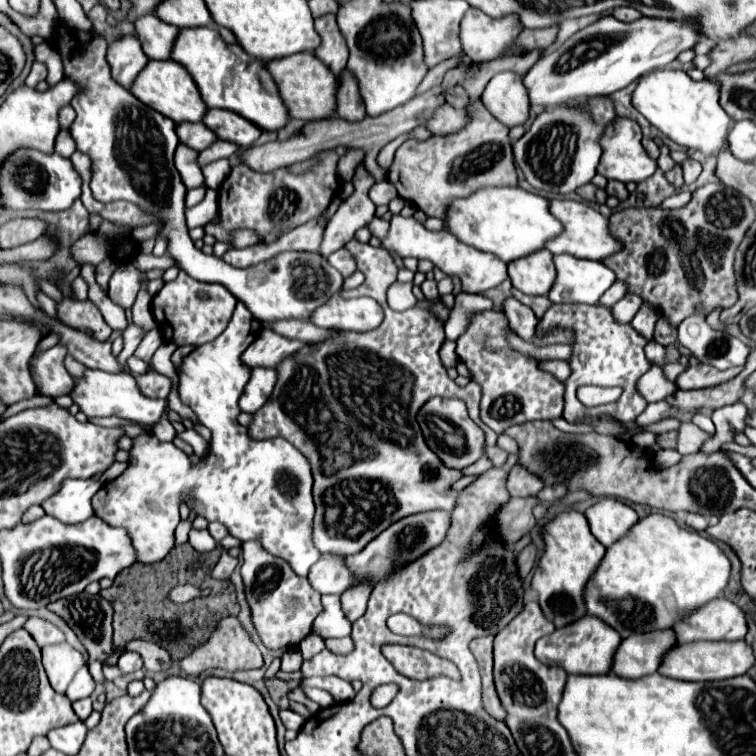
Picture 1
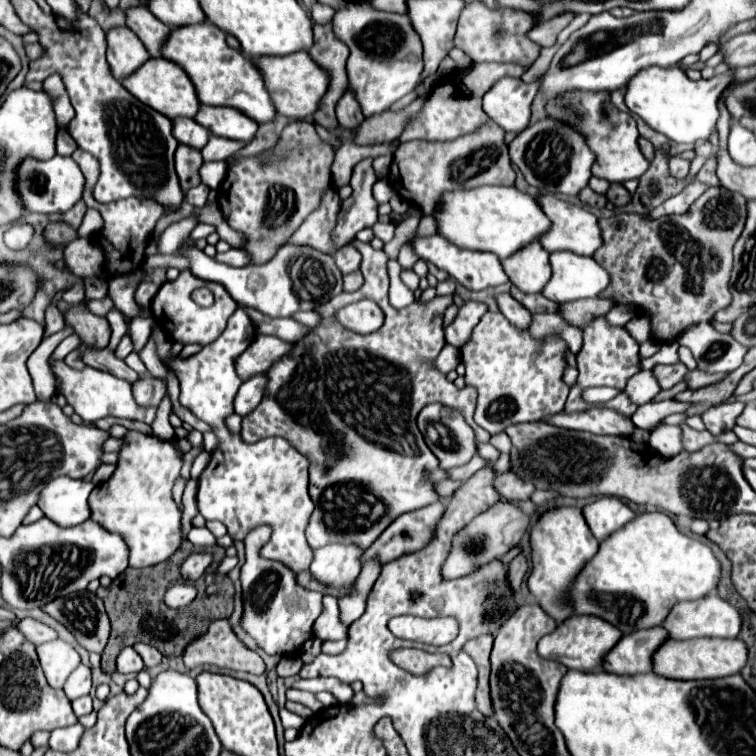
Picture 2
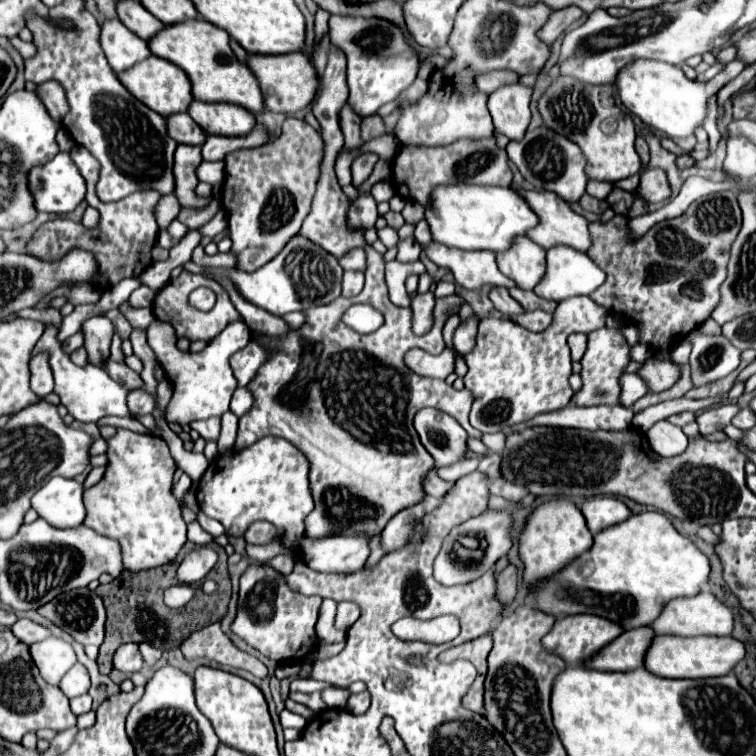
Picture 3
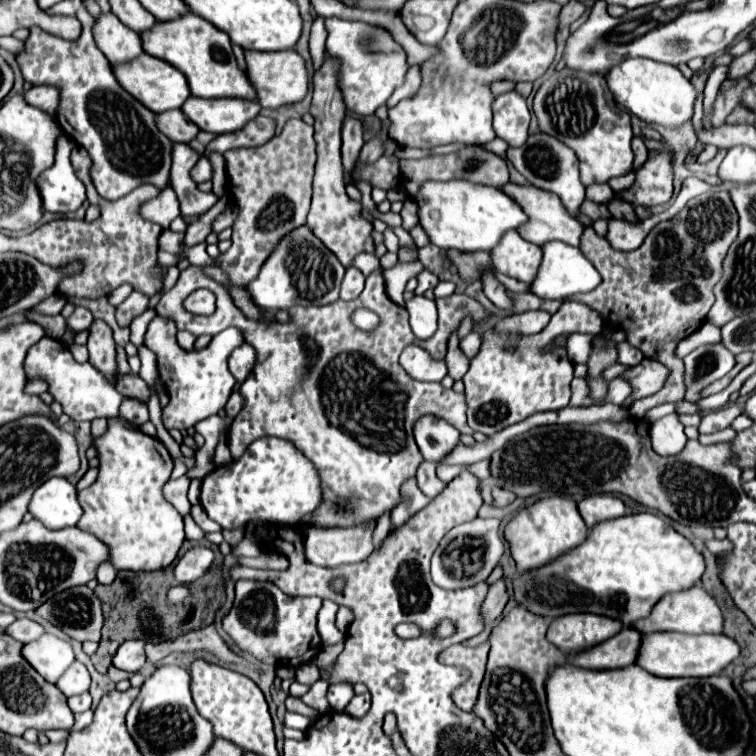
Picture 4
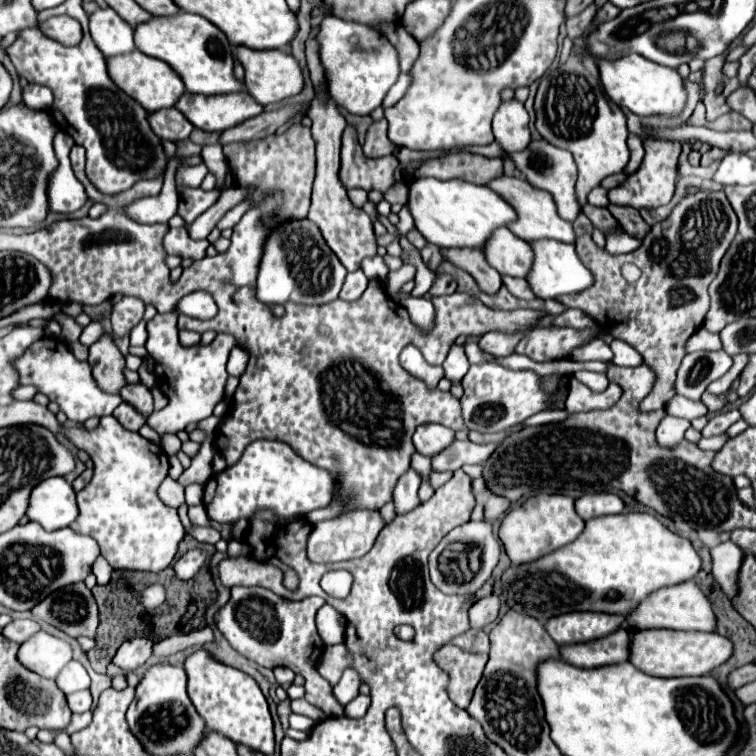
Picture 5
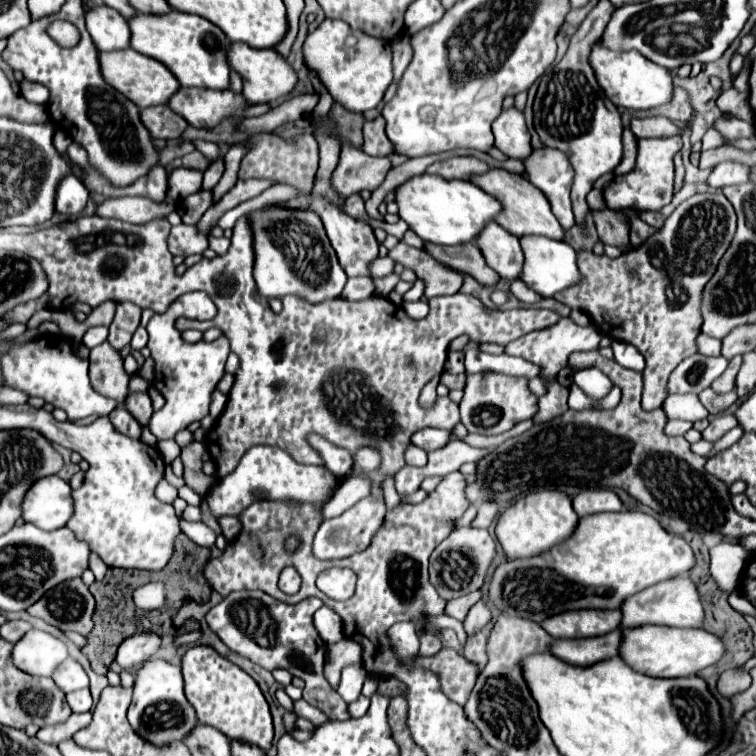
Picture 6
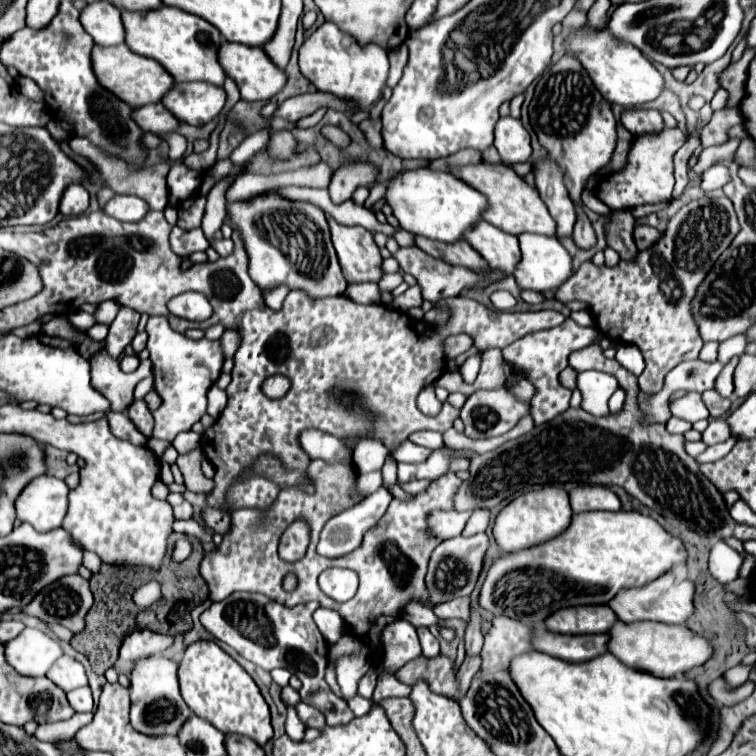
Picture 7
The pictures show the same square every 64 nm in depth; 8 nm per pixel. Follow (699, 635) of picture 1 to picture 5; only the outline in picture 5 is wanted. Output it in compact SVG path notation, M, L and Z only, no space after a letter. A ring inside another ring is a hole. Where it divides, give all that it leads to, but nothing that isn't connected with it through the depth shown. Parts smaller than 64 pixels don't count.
M694 580L678 584L676 588L664 588L656 592L656 596L648 596L644 604L640 604L640 612L634 612L632 618L624 620L622 628L632 630L650 630L650 628L668 628L668 630L698 630L698 632L714 632L716 630L716 614L712 610L710 600L698 588Z

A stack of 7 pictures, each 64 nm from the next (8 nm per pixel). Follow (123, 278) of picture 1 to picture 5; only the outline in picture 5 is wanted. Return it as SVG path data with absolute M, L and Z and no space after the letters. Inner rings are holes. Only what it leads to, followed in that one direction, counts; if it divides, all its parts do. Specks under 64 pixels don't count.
M140 320L132 330L130 330L130 344L132 346L144 346L146 342L146 322Z

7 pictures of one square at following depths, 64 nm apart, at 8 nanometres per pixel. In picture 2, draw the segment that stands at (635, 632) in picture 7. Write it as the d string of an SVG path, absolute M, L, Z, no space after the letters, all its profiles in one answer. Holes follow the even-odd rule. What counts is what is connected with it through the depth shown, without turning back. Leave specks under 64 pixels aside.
M670 640L670 644L664 644L660 652L656 652L654 660L654 672L664 678L674 680L706 680L706 678L726 678L732 674L738 674L748 662L748 648L746 644L736 640Z

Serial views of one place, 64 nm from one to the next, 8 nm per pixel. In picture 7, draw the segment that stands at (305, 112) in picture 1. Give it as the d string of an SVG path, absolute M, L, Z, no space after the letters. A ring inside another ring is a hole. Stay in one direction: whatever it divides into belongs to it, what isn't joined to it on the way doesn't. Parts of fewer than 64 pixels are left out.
M226 42L226 44L220 46L220 64L224 64L224 70L228 72L228 76L236 80L236 84L240 88L240 94L242 94L242 100L246 100L246 102L270 100L278 92L282 92L282 88L288 82L286 72L282 68L278 68L262 48L252 48L252 46L244 46L244 44L236 44L236 42Z

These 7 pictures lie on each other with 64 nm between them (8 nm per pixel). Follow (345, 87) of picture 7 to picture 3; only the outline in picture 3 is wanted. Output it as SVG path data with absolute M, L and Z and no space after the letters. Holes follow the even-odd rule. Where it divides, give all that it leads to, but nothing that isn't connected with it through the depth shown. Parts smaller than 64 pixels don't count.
M330 16L330 40L346 52L348 58L348 104L360 116L372 116L380 106L396 100L418 76L420 56L406 38L400 26L382 18L364 16Z

